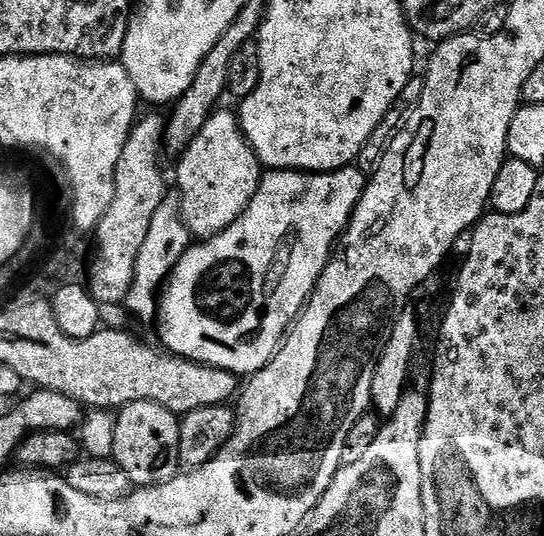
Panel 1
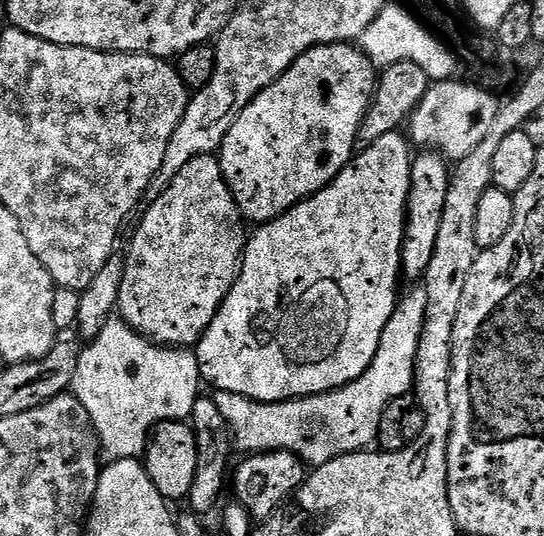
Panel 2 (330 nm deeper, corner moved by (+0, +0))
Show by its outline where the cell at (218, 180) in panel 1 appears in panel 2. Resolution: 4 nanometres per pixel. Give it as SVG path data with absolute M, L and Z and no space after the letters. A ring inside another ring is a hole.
M215 155L199 156L186 162L186 166L178 170L174 182L170 182L170 186L166 186L166 190L155 199L133 234L132 246L124 260L118 312L134 331L147 336L153 343L191 349L204 337L234 282L240 277L246 221L234 202L234 194L230 194L230 186Z

